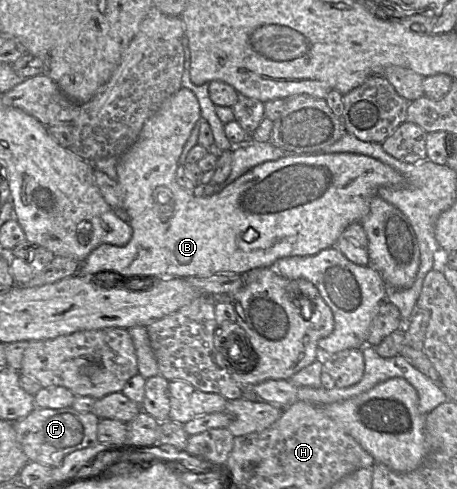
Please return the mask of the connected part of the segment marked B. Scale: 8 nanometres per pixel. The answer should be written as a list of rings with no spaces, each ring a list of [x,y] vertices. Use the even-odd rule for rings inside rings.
[[[182,87],[175,94],[164,101],[161,107],[144,123],[138,139],[117,161],[117,181],[121,185],[124,193],[122,208],[128,213],[129,224],[133,234],[130,241],[124,246],[111,244],[101,244],[95,248],[88,257],[81,263],[79,273],[86,276],[95,274],[107,274],[111,277],[135,277],[139,279],[163,279],[208,277],[219,273],[244,274],[256,268],[270,268],[282,258],[294,256],[312,256],[320,251],[333,247],[342,232],[352,223],[361,222],[370,210],[370,203],[380,187],[391,186],[401,187],[405,185],[403,176],[381,161],[369,156],[353,153],[329,153],[329,154],[292,154],[286,155],[278,160],[261,163],[235,181],[227,185],[222,191],[212,196],[198,196],[180,186],[176,180],[176,173],[179,166],[179,158],[183,148],[188,141],[195,124],[201,118],[201,110],[197,97],[188,88]]]

